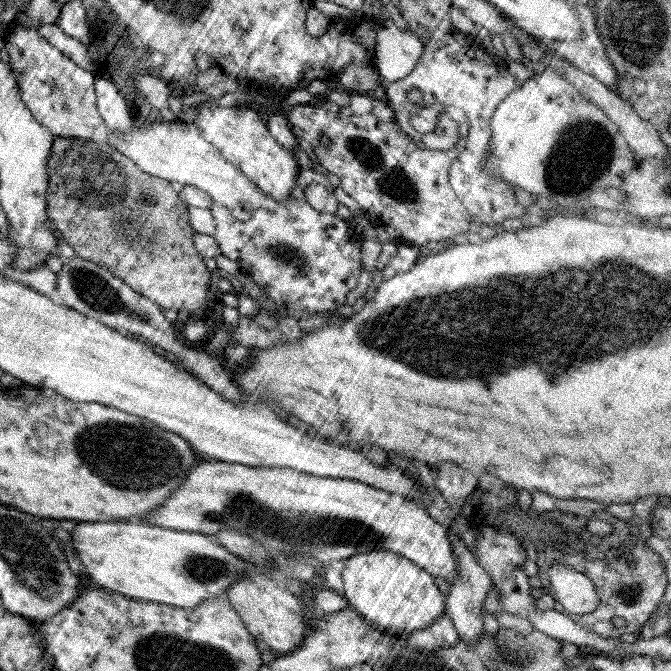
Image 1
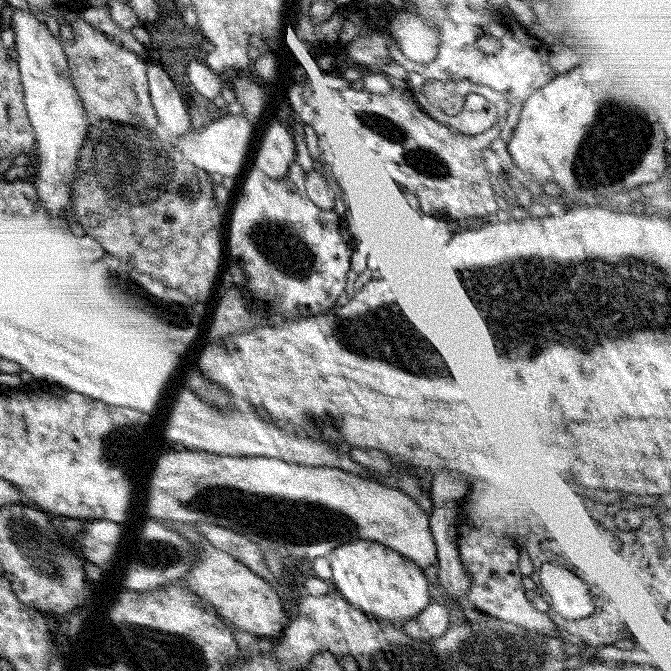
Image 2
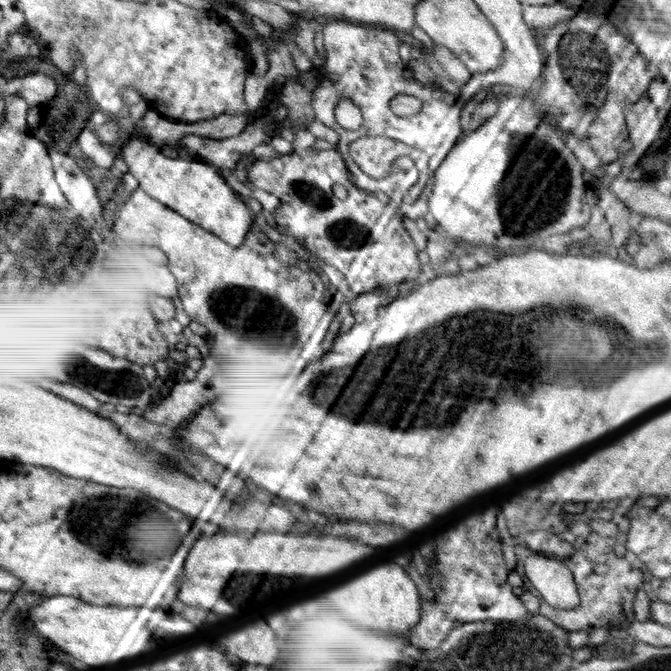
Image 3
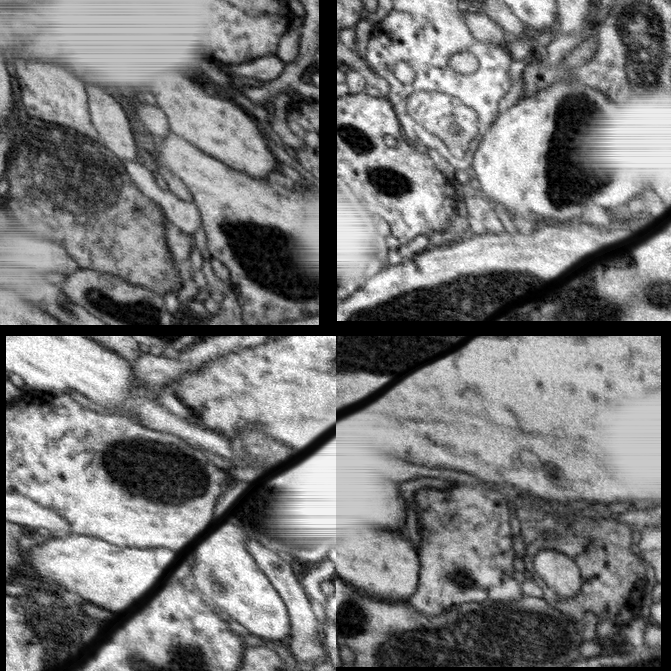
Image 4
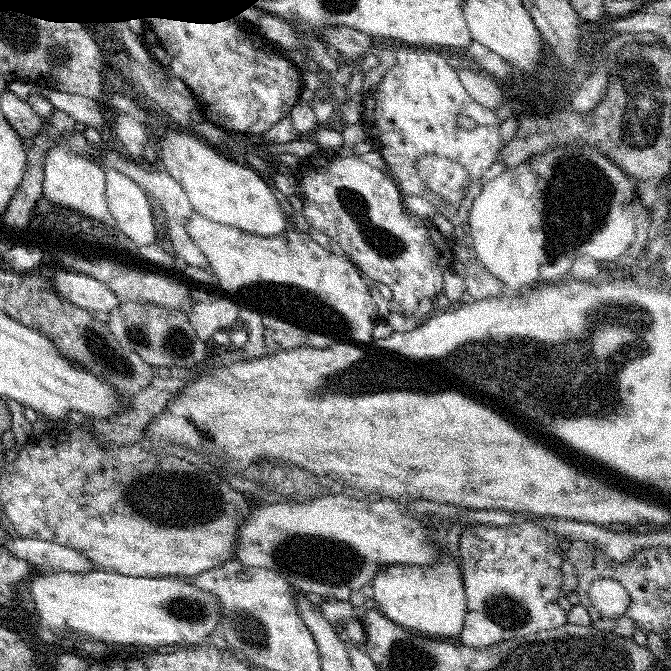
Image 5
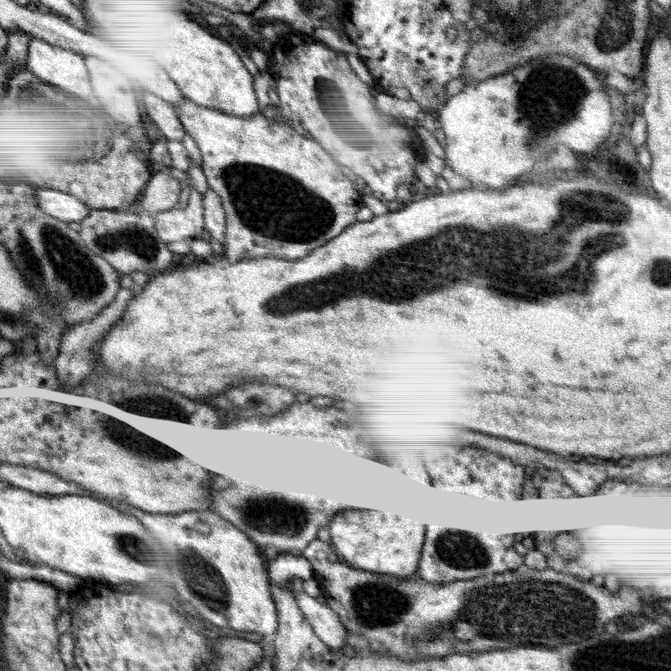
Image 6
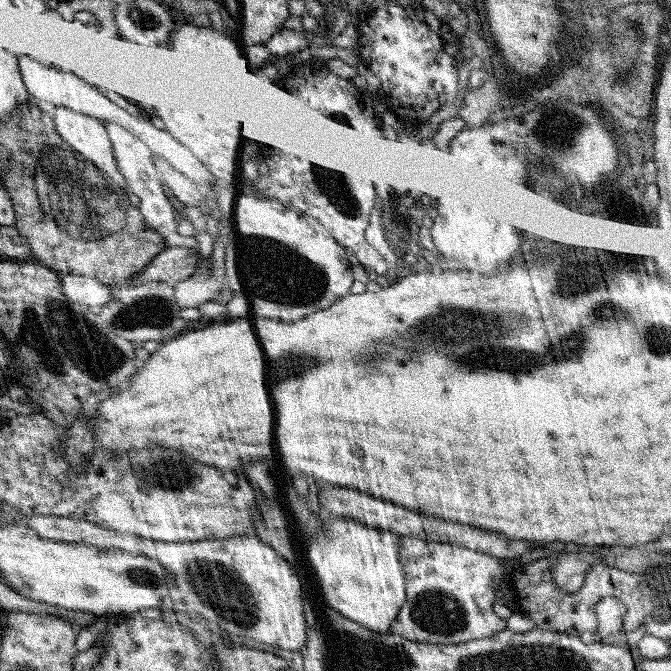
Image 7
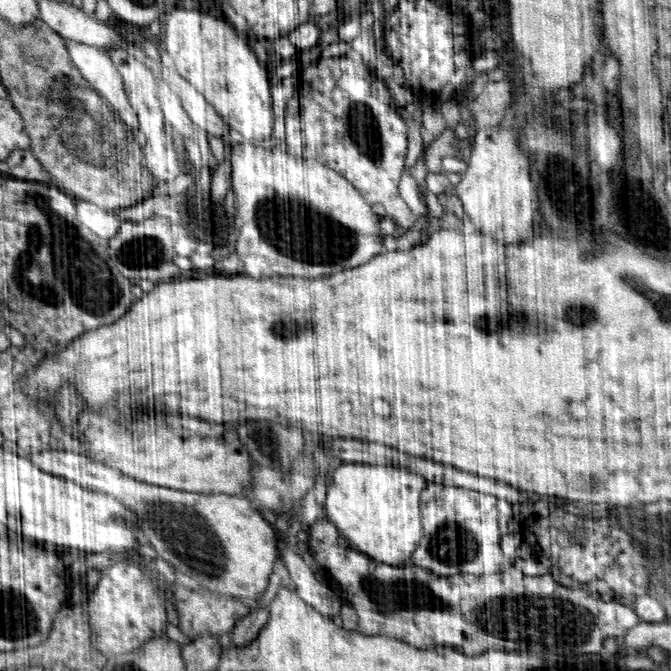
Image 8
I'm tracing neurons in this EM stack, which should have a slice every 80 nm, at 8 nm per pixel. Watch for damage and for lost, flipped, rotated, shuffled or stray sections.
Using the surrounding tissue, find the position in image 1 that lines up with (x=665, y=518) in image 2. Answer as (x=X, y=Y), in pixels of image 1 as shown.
(x=639, y=528)

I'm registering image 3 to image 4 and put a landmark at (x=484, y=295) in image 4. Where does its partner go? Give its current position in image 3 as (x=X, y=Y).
(x=447, y=343)

